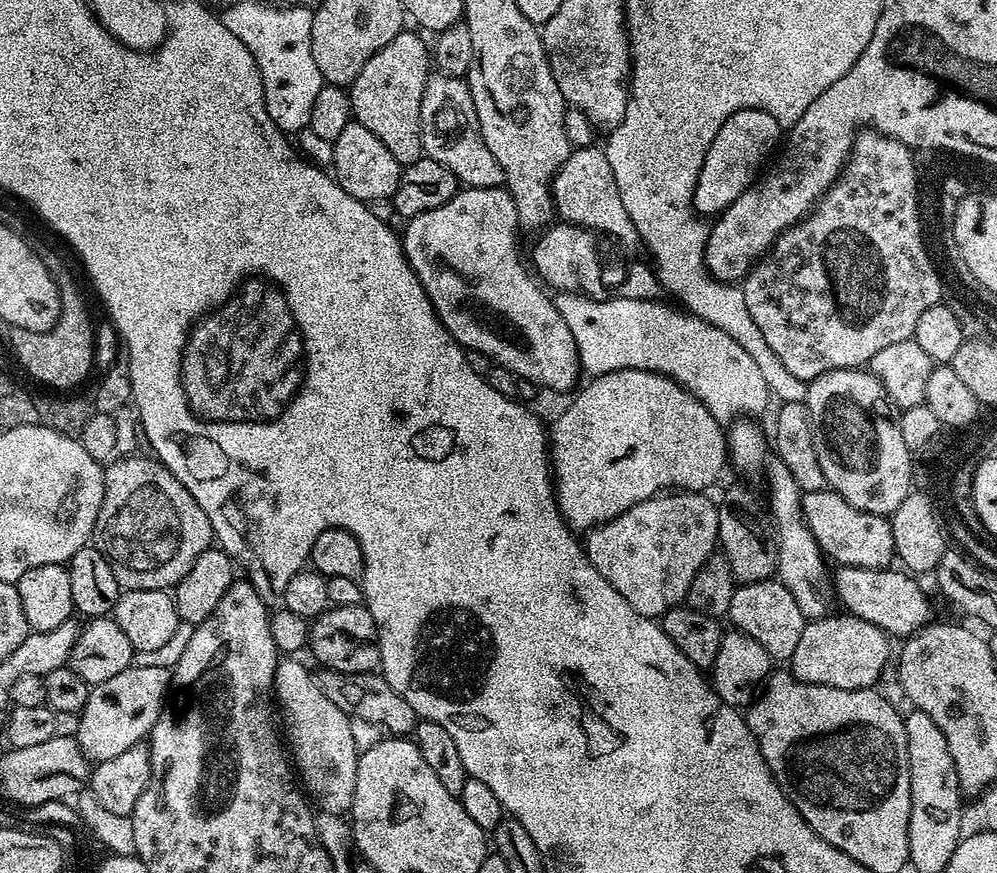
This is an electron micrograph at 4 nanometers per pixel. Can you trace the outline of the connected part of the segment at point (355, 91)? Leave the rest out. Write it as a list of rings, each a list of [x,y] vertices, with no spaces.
[[[416,30],[397,34],[370,58],[370,62],[366,62],[366,66],[362,66],[362,70],[358,70],[358,78],[354,78],[348,92],[353,121],[366,126],[401,166],[418,162],[424,156],[420,119],[422,94],[430,75],[430,48],[427,43],[424,45],[423,38]]]

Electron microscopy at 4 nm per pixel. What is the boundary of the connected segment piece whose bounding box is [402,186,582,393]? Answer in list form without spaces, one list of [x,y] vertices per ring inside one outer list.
[[[461,187],[450,202],[411,217],[405,224],[408,225],[402,231],[404,257],[410,262],[418,282],[422,282],[436,317],[461,346],[486,354],[493,365],[505,367],[521,381],[529,380],[540,388],[571,393],[577,387],[576,379],[582,376],[582,369],[574,334],[570,334],[570,326],[562,322],[555,299],[551,295],[548,297],[547,291],[540,292],[541,285],[520,261],[520,252],[516,249],[516,228],[520,219],[507,187]]]

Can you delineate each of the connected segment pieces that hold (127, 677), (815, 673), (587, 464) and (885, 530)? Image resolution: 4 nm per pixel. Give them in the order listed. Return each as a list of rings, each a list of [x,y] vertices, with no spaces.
[[[133,666],[122,670],[122,674],[114,674],[114,678],[106,678],[106,682],[89,691],[86,706],[78,713],[76,745],[92,762],[114,758],[130,750],[130,746],[141,743],[154,722],[158,722],[169,692],[170,672],[162,666]]]
[[[825,614],[805,623],[802,638],[798,638],[798,646],[790,661],[793,677],[804,684],[830,686],[838,690],[873,687],[888,664],[888,633],[857,616],[832,615]]]
[[[631,368],[630,370],[618,370],[617,372],[607,372],[601,376],[593,376],[587,382],[589,384],[584,389],[581,387],[571,397],[573,400],[565,406],[564,413],[556,420],[556,425],[553,428],[551,425],[550,428],[550,460],[554,465],[556,505],[560,507],[560,512],[569,528],[587,530],[598,524],[605,524],[608,520],[613,520],[618,514],[622,514],[630,506],[643,500],[649,500],[651,496],[657,495],[661,490],[680,489],[689,492],[704,492],[719,478],[724,464],[726,468],[726,432],[721,421],[715,420],[710,414],[710,410],[706,410],[706,406],[699,398],[687,392],[682,385],[677,384],[669,376],[664,376],[661,372],[647,372]]]
[[[827,487],[817,492],[803,493],[801,510],[804,525],[808,527],[810,534],[814,534],[820,551],[829,561],[837,560],[837,565],[859,568],[887,568],[893,563],[896,547],[889,517],[858,510],[850,506],[846,498]]]

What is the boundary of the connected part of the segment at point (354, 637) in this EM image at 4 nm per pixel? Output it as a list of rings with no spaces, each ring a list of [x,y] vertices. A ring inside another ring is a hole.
[[[360,602],[357,604],[340,604],[330,606],[321,616],[311,621],[307,643],[312,652],[324,663],[325,669],[333,672],[375,672],[381,666],[380,635],[376,633],[376,623],[370,610]]]

